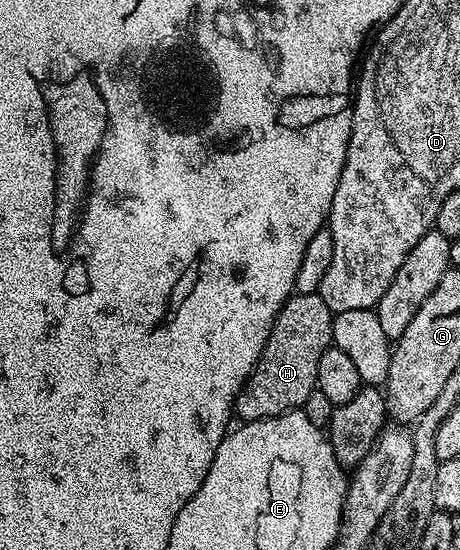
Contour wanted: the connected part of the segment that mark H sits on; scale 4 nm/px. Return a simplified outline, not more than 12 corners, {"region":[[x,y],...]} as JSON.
{"region":[[318,293],[284,302],[234,411],[253,423],[303,408],[333,346]]}

